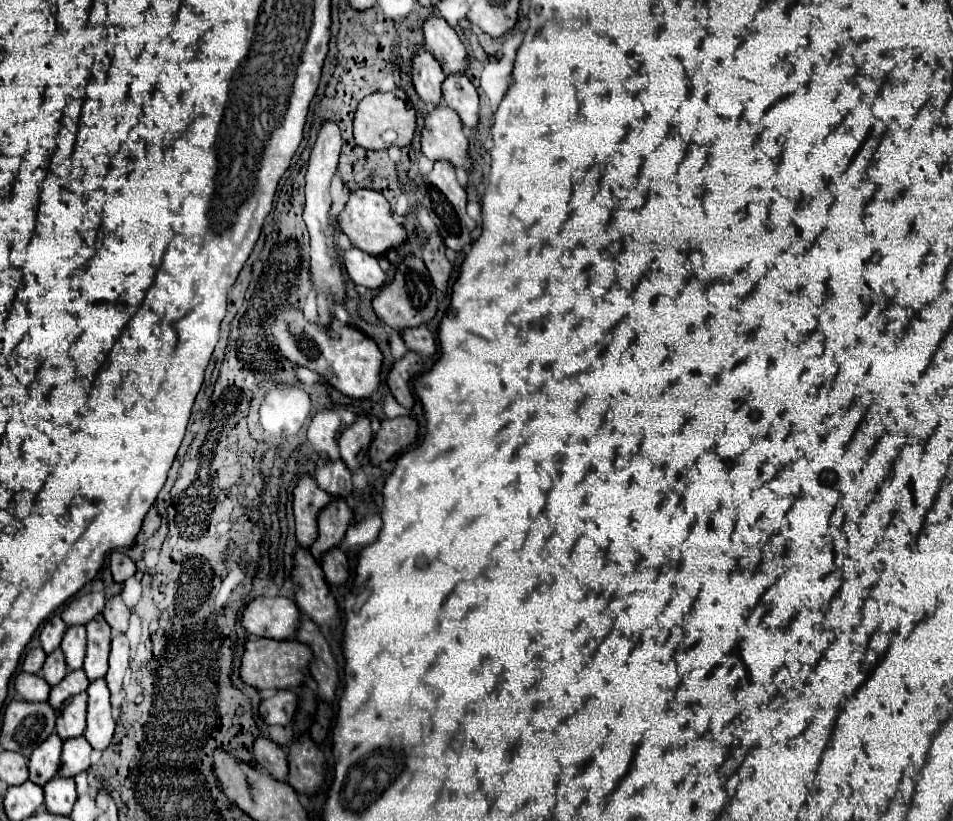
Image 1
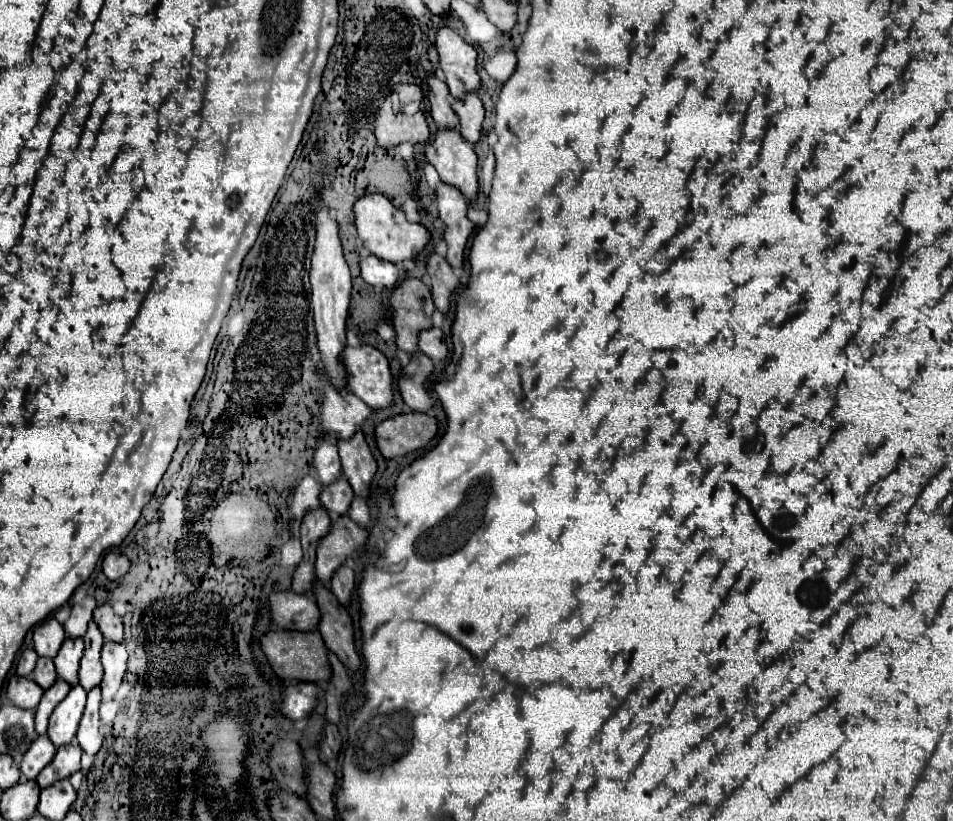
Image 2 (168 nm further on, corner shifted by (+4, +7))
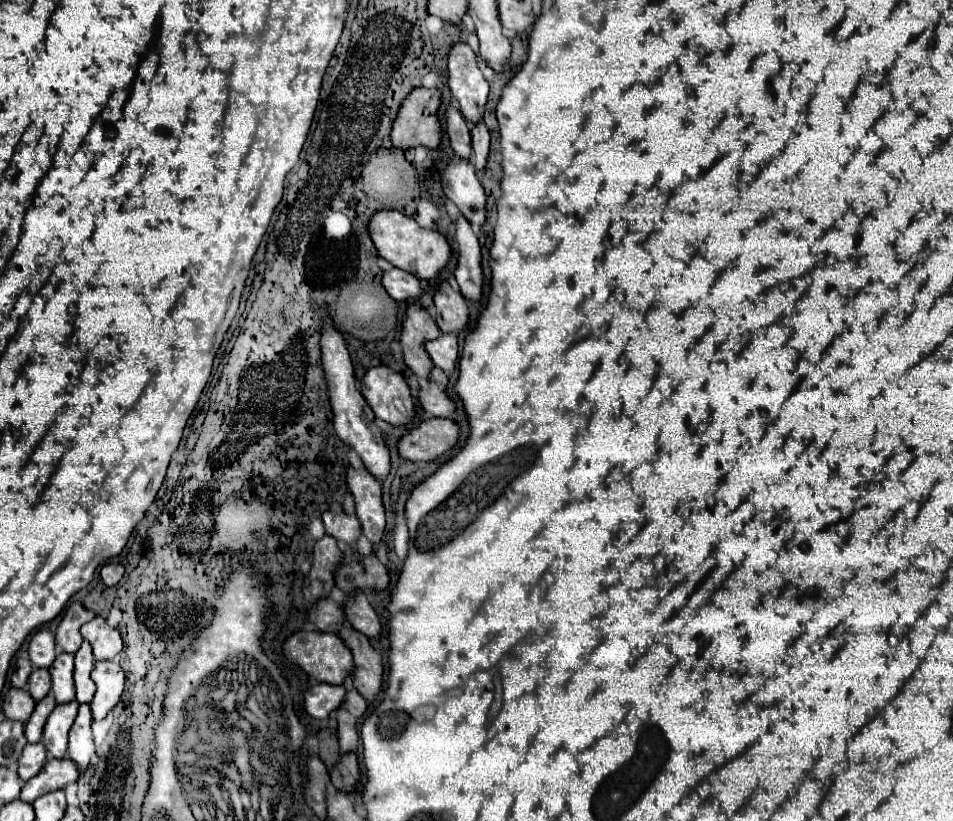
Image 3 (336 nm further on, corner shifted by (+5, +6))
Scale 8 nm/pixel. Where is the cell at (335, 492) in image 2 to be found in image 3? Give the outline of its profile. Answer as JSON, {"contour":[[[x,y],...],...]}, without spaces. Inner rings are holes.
{"contour":[[[323,512],[325,534],[335,540],[353,546],[361,536],[361,524],[355,516],[333,516],[331,512]]]}

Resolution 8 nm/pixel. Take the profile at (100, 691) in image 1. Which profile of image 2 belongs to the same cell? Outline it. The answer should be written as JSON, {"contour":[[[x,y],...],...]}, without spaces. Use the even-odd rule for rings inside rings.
{"contour":[[[94,687],[92,691],[88,691],[86,709],[84,709],[82,721],[78,725],[78,733],[76,733],[80,747],[90,755],[98,753],[98,749],[102,747],[102,739],[104,739],[100,733],[100,713],[98,713],[100,699],[102,699],[100,687]]]}

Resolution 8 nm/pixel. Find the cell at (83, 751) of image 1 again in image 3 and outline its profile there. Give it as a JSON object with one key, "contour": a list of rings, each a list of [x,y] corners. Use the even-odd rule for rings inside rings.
{"contour":[[[51,758],[45,762],[45,766],[41,768],[41,774],[37,774],[37,778],[31,778],[29,782],[23,784],[19,798],[23,802],[31,804],[39,796],[61,790],[67,784],[75,782],[77,778],[79,778],[77,766],[73,766],[73,762],[69,762],[69,758],[61,758],[61,760]]]}

